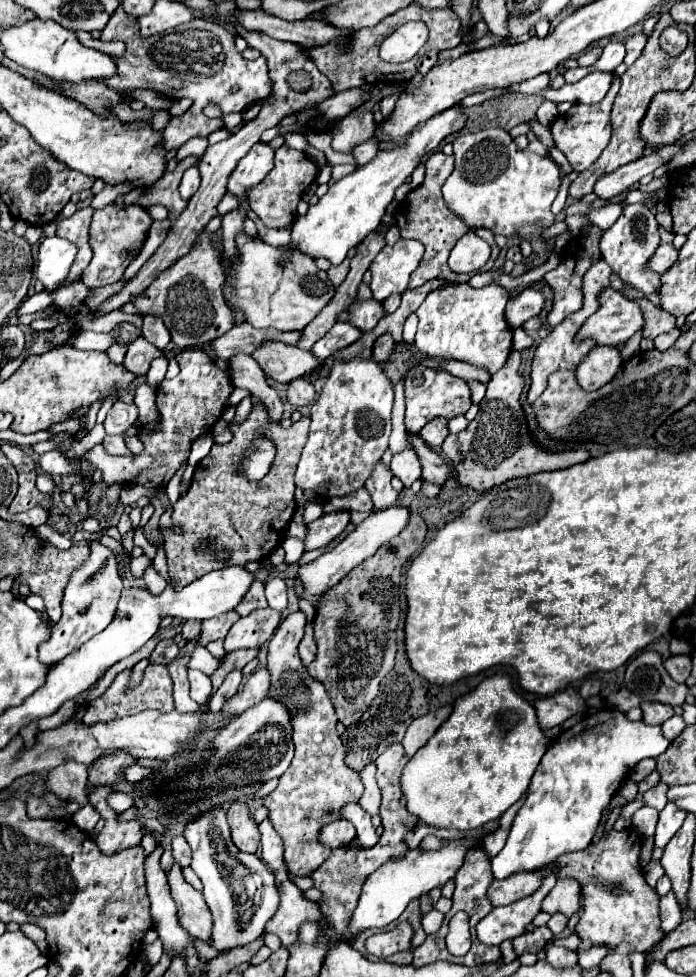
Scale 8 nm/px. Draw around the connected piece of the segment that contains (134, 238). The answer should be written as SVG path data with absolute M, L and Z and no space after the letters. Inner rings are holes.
M112 202L100 210L94 210L90 224L90 248L94 256L82 272L82 282L86 284L86 288L100 288L118 282L124 276L128 264L138 256L152 222L154 218L148 214L148 210L138 204L128 204L120 208Z

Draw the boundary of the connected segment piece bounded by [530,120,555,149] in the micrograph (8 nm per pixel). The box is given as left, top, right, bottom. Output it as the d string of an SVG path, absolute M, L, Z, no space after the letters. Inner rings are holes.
M536 120L530 121L531 130L536 135L537 139L547 148L552 148L554 144L549 127L541 125Z

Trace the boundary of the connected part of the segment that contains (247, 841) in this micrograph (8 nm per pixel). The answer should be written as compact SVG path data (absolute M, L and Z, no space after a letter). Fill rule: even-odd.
M232 802L232 806L228 808L228 824L232 830L232 840L238 846L238 850L254 854L258 848L260 832L248 804Z

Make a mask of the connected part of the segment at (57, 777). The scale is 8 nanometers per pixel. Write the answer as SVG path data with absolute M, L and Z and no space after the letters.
M66 760L60 766L52 768L46 778L46 790L56 794L62 800L72 800L78 802L80 806L88 804L86 798L86 776L88 776L88 766L76 762L76 760Z

